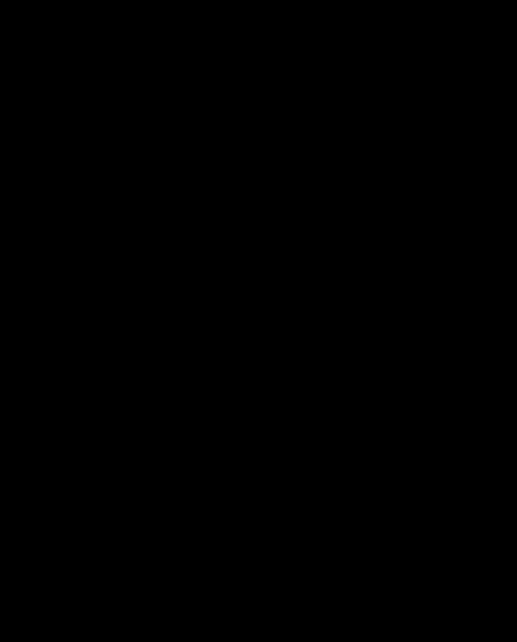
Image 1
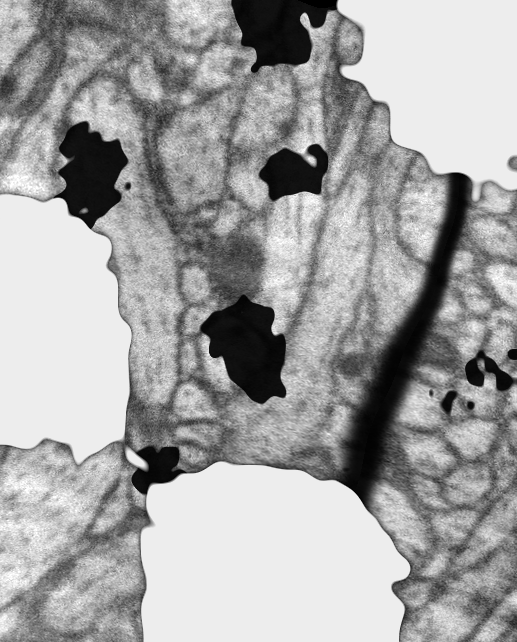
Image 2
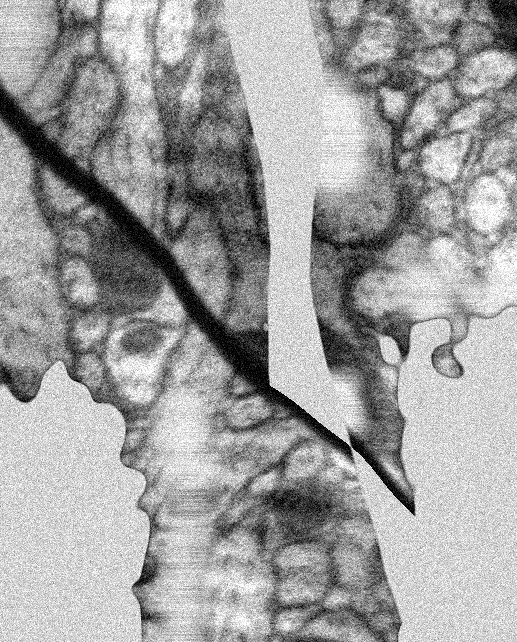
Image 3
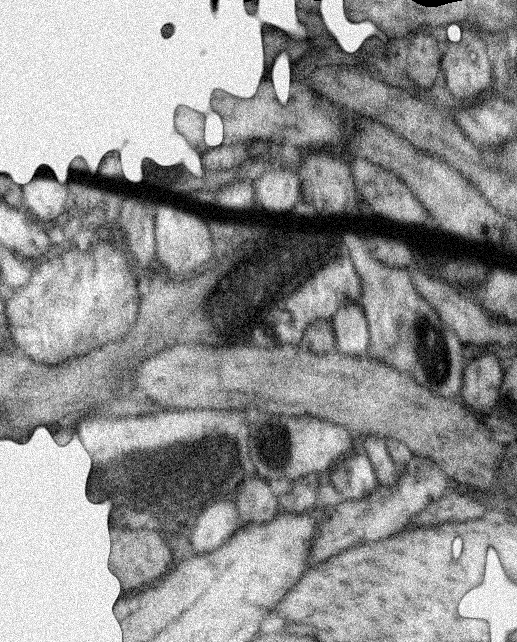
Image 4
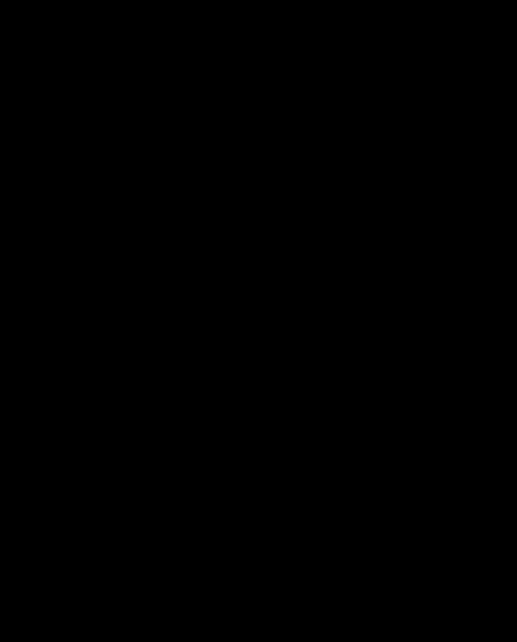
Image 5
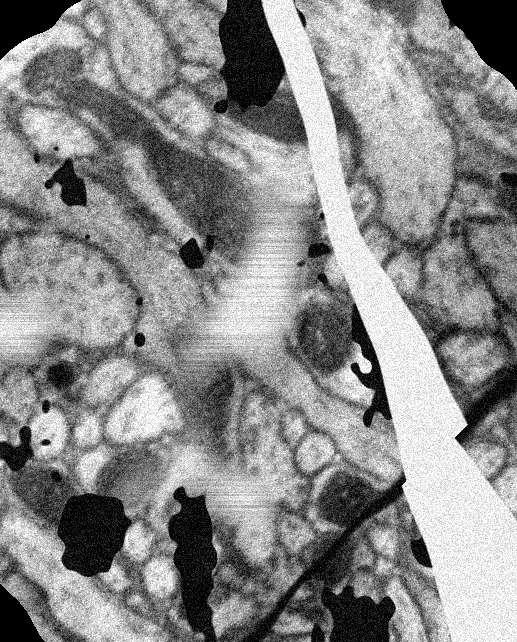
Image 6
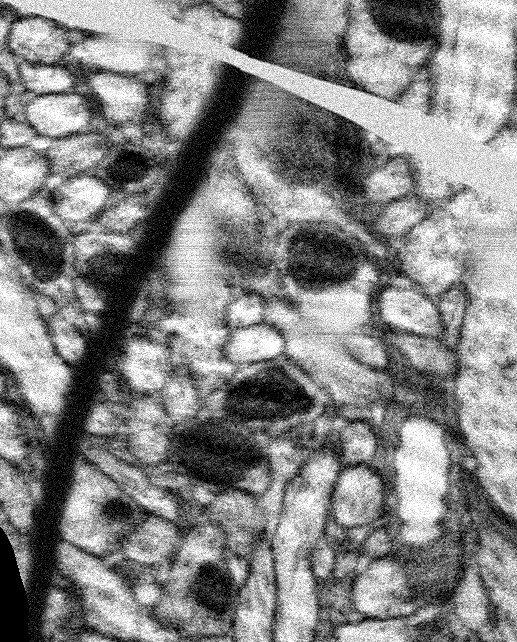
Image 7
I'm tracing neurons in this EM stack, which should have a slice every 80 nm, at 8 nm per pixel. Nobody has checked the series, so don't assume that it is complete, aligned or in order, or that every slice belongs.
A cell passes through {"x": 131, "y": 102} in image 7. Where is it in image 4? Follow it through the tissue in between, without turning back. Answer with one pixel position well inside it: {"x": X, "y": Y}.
{"x": 10, "y": 227}

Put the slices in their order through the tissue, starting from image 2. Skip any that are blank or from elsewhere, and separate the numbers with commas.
2, 3, 4, 6, 7

